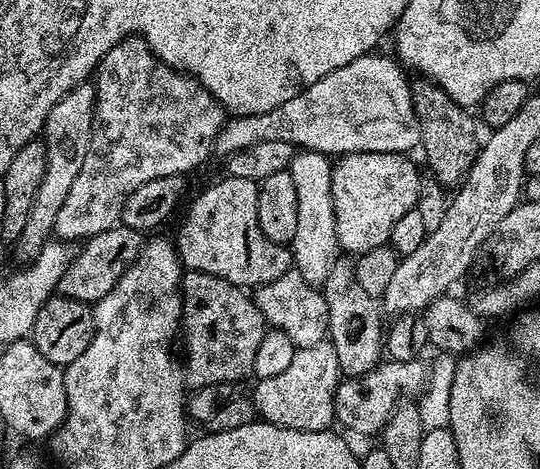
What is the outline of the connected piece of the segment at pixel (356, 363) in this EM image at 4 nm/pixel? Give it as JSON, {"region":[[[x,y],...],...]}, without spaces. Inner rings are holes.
{"region":[[[337,260],[333,268],[329,268],[329,276],[325,276],[321,287],[325,304],[329,308],[327,338],[333,352],[337,352],[340,371],[346,377],[358,378],[379,365],[385,350],[385,332],[382,324],[379,324],[380,303],[373,296],[369,296],[369,292],[365,292],[361,284],[357,284],[354,261],[343,261]]]}

